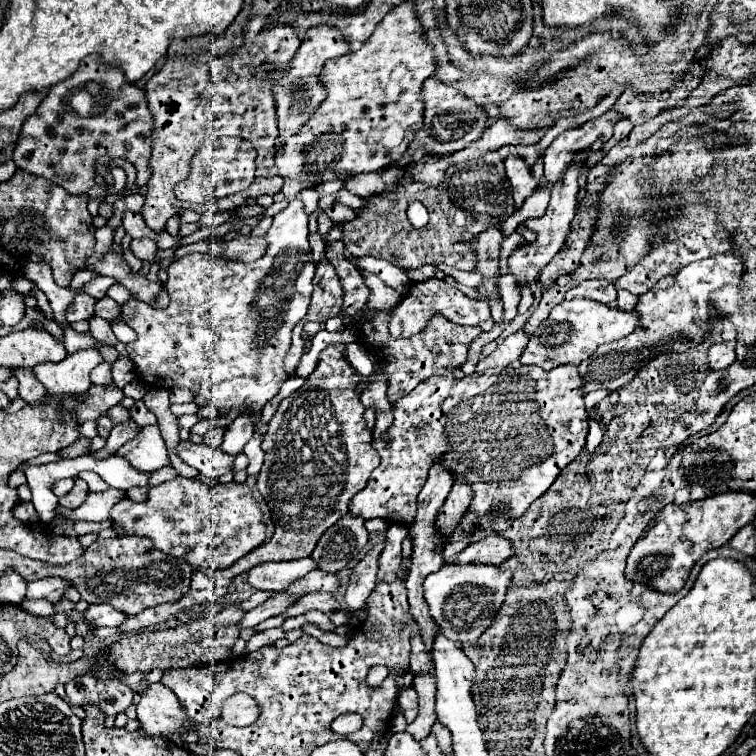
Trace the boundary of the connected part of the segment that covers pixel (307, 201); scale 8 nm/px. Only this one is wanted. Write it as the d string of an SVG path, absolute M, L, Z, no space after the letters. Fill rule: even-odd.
M312 188L305 189L298 194L298 198L303 201L304 209L307 214L318 207L320 196Z

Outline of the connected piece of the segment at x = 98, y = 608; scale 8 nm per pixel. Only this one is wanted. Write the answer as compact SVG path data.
M91 605L85 613L87 623L95 623L99 627L119 627L127 619L125 613L113 609L111 605Z

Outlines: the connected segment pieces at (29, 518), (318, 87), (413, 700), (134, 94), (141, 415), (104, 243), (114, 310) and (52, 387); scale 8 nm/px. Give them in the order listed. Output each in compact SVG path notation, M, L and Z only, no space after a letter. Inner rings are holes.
M19 501L19 503L17 503L17 509L13 509L13 513L15 513L15 517L19 517L19 519L25 521L25 523L35 523L35 521L39 521L37 511L33 509L33 505L31 505L31 503L25 503L25 501Z
M317 25L305 31L303 43L293 55L293 61L289 69L281 75L277 75L277 81L273 83L273 95L277 99L277 129L279 129L279 139L275 143L275 153L281 151L281 145L285 145L287 137L293 133L299 133L305 121L315 113L317 105L325 99L325 87L321 85L321 69L325 67L325 61L331 57L341 57L349 53L351 47L343 39L341 31L329 25Z
M409 687L399 695L399 712L413 709L413 707L417 707L417 693L413 687Z
M89 55L85 61L81 61L77 73L73 77L53 85L47 93L47 97L41 101L37 111L23 123L23 129L19 133L17 149L13 153L13 161L17 169L29 171L33 175L47 177L49 181L61 185L73 195L85 193L87 197L99 197L105 199L105 191L97 187L95 183L95 161L101 155L121 157L135 165L137 169L137 185L145 185L151 177L149 167L149 153L151 153L151 129L153 129L153 113L149 111L149 105L145 101L145 91L139 89L135 83L123 79L121 67L105 65L101 57ZM93 81L107 81L107 93L99 93L95 97L95 107L103 109L99 115L79 117L71 105L69 99L73 91L91 89Z
M135 401L135 405L131 407L131 417L133 417L133 421L137 421L139 427L145 427L145 425L157 423L157 417L145 407L143 401Z
M107 225L101 227L101 229L97 229L97 231L95 231L95 239L97 239L95 251L93 251L93 255L87 259L85 265L93 265L93 261L99 261L101 253L105 253L105 249L111 247L111 243L113 243L113 229L109 229Z
M103 297L95 305L95 315L103 317L107 323L121 321L121 305L117 305L111 297Z
M91 347L67 355L61 363L37 365L33 367L33 373L45 385L49 395L75 395L89 389L89 373L99 363L103 363L103 355L99 349Z

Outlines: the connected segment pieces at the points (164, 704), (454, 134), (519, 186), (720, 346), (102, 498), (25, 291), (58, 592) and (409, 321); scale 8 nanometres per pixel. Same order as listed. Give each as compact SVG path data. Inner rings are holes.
M153 683L145 689L141 703L137 705L137 717L141 721L141 729L149 735L161 735L165 739L173 735L185 735L189 729L189 717L185 717L185 709L181 709L173 691L163 683Z
M429 77L423 85L423 97L425 97L425 129L419 131L419 153L433 153L433 155L449 155L453 151L459 151L467 147L471 141L481 139L481 135L487 131L487 113L475 105L469 97L465 97L455 87L449 87L441 83L437 77Z
M509 155L505 159L505 171L513 187L515 205L521 207L523 201L537 189L537 181L531 175L531 167L525 163L523 155Z
M729 341L729 343L715 343L711 349L709 349L709 367L711 369L727 369L735 359L735 341Z
M107 489L103 493L91 493L91 495L87 495L85 503L75 511L57 507L57 517L81 519L81 521L107 521L111 507L115 503L119 503L123 497L125 497L125 491L119 491L119 489Z
M16 277L12 282L12 287L23 295L34 296L33 294L34 283L24 277Z
M61 577L39 579L27 585L27 599L45 599L45 601L57 603L65 597L67 589L69 589L69 583Z
M431 277L423 283L415 283L409 287L409 291L403 295L403 299L399 301L399 305L391 311L391 321L389 321L389 331L393 333L393 337L401 339L401 337L413 337L417 333L421 333L421 329L425 329L425 325L435 317L441 315L457 325L479 325L481 321L489 319L489 305L487 301L473 301L467 295L463 295L459 289L447 285L445 281Z

